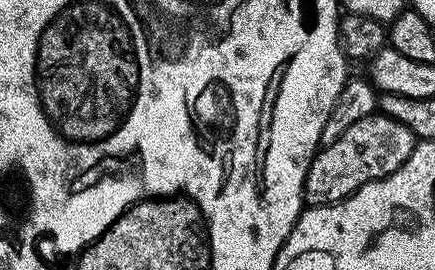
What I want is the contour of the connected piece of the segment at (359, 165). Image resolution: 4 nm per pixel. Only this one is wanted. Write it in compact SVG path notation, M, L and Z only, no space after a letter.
M376 113L353 121L333 145L322 145L309 165L303 198L307 207L324 207L348 199L361 185L389 177L409 161L417 140L411 130L393 117Z

